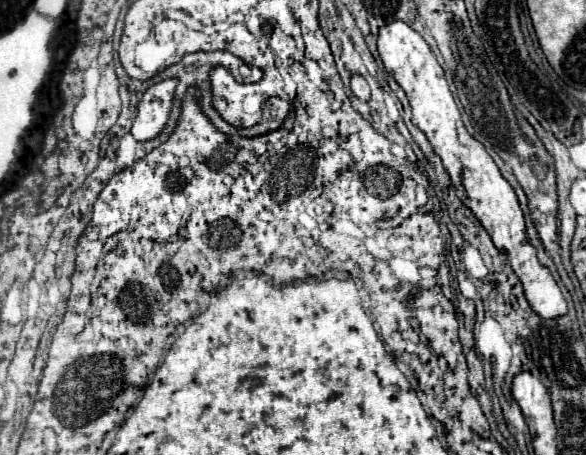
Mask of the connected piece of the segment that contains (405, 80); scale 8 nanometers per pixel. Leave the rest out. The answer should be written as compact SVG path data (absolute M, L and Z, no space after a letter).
M396 20L382 26L378 36L378 54L382 58L384 68L394 76L394 80L406 92L412 106L412 122L426 134L434 152L440 156L446 172L450 174L450 180L456 188L460 202L474 212L478 222L490 234L494 246L506 256L514 274L522 282L530 308L542 318L564 316L566 300L556 280L548 272L548 268L544 268L538 262L536 250L526 238L524 214L520 210L516 192L504 180L496 162L492 160L492 156L488 156L486 148L478 140L474 140L470 132L464 128L462 116L444 78L444 70L438 64L436 56L432 54L430 46L414 28L410 28L406 22Z

